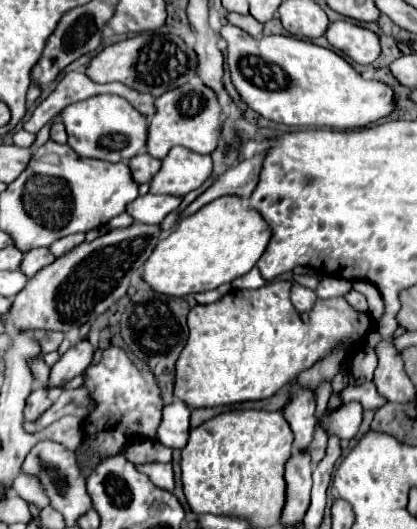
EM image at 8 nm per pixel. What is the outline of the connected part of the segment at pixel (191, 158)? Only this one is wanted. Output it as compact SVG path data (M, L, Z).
M174 146L162 160L162 168L154 174L150 182L150 192L186 196L190 190L200 188L210 174L210 156L194 154L182 146Z

